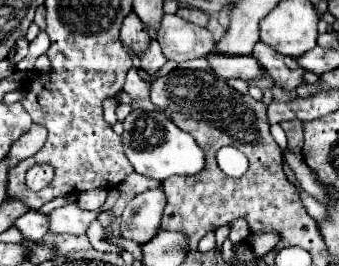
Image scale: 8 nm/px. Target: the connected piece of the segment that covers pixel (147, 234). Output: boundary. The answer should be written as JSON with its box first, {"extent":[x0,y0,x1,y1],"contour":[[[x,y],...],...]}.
{"extent":[121,190,165,244],"contour":[[[147,190],[137,194],[123,210],[121,236],[135,244],[145,244],[157,236],[161,214],[165,208],[163,190]]]}

